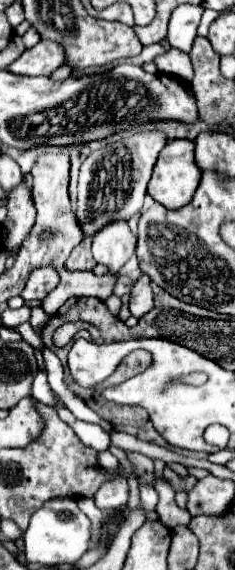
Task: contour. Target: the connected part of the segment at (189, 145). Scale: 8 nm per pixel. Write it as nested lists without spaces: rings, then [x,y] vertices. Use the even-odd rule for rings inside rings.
[[[176,139],[166,143],[164,151],[156,161],[152,179],[148,183],[148,195],[166,209],[180,209],[192,201],[198,183],[200,183],[200,171],[194,163],[194,143],[188,139]]]

